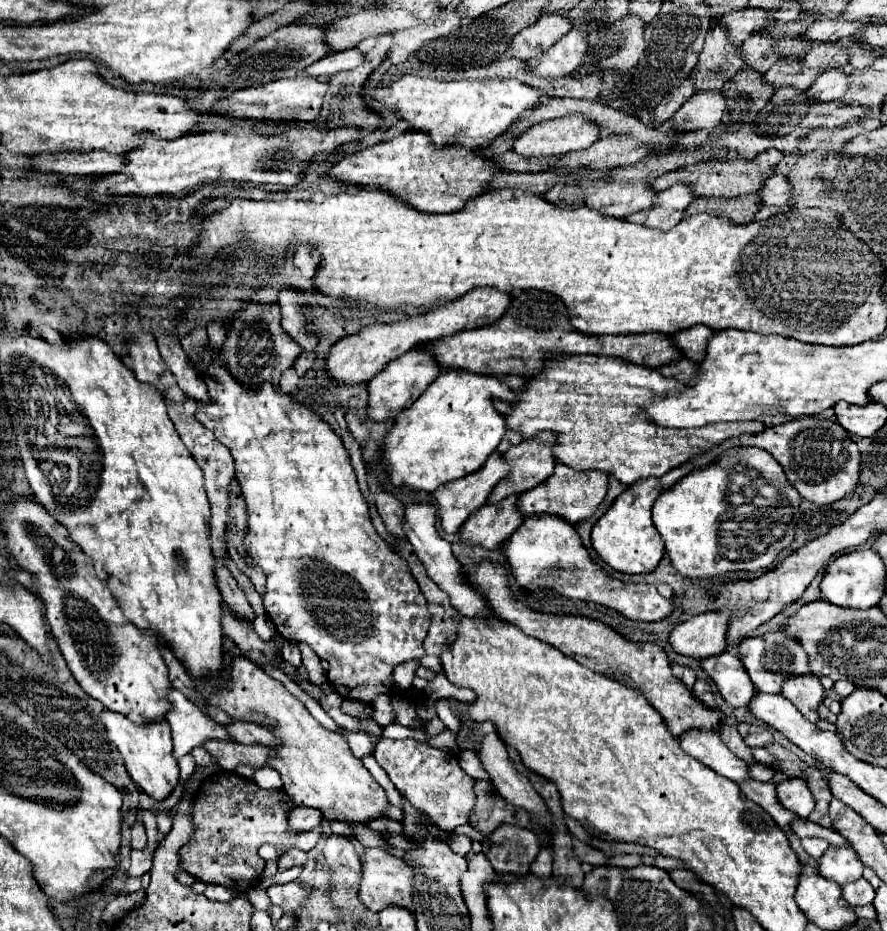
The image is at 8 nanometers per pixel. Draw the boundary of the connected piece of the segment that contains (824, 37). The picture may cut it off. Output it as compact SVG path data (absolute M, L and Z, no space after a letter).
M837 16L835 20L815 20L807 28L805 38L809 42L837 42L841 38L855 36L865 26L867 24L847 24L847 20L843 20L841 16Z

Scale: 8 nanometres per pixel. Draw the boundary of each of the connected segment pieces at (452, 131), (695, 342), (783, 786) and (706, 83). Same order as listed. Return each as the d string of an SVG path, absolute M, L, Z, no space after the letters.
M403 76L387 88L373 90L371 98L383 102L415 132L431 136L437 148L459 144L463 148L485 148L509 124L513 124L523 110L547 102L539 88L521 84L519 80L463 80L439 82L419 76Z
M693 326L689 330L677 332L671 336L671 342L675 344L675 348L689 360L693 362L701 362L705 356L705 346L707 340L713 336L715 332L707 326Z
M803 780L777 782L775 790L781 806L801 818L809 816L811 808L815 808L815 800L811 800L811 792L807 792L807 784L803 784Z
M715 24L701 50L697 70L693 68L693 90L695 92L719 92L727 80L731 80L743 68L743 56L739 56L739 46L729 46L727 32L723 26Z

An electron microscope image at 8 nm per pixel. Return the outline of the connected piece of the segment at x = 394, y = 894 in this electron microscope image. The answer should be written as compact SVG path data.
M367 848L361 856L363 864L363 876L361 876L361 892L359 898L371 912L379 912L387 906L401 906L409 912L415 912L413 906L413 878L415 872L405 864L405 860L395 858L383 848Z

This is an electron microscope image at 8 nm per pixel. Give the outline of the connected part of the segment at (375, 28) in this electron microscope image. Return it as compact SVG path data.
M377 6L335 20L327 28L323 42L329 46L329 52L341 52L341 50L355 48L365 38L393 34L403 28L411 28L415 24L417 18L407 10L389 10Z

